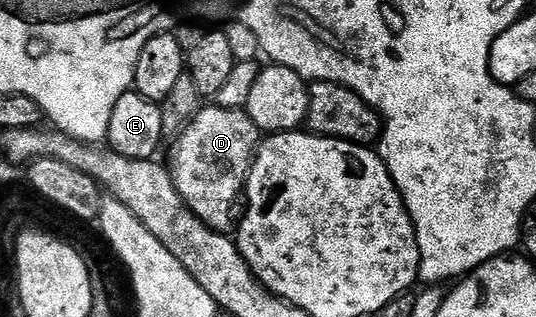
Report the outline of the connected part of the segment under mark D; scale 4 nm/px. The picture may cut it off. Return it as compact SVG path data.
M219 104L205 105L192 117L188 127L175 135L176 143L166 159L169 176L194 216L213 232L235 235L248 173L252 171L252 159L261 141L262 132L250 120L247 109L234 110Z

